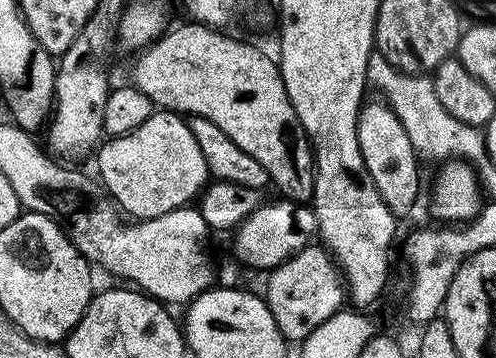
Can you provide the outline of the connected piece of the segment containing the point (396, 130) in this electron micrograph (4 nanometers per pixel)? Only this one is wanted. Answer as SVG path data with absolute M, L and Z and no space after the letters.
M366 101L357 116L359 152L363 152L363 164L367 164L367 172L371 172L371 180L375 180L379 196L383 196L383 204L387 204L393 214L404 216L421 194L422 167L415 148L411 148L411 140L407 140L407 128L399 124L399 116L395 116L388 102L376 101Z

